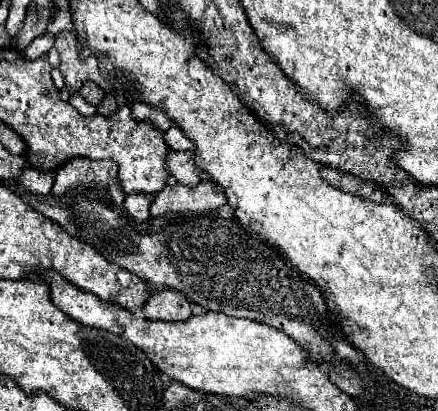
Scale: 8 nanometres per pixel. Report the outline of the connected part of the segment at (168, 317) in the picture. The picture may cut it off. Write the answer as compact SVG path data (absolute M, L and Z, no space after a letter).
M161 289L151 293L143 305L143 313L153 321L185 321L191 317L191 303L177 289Z

